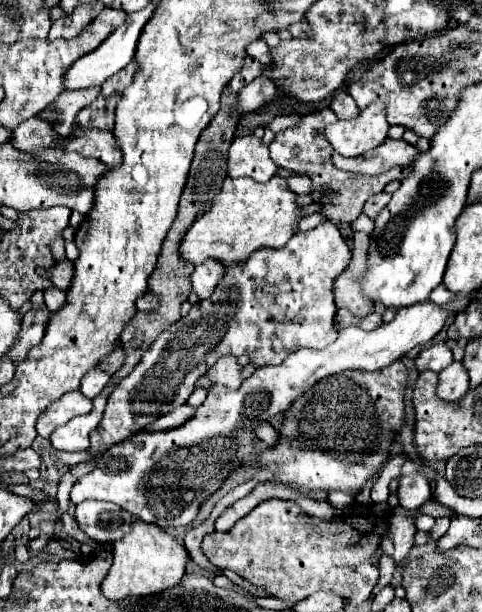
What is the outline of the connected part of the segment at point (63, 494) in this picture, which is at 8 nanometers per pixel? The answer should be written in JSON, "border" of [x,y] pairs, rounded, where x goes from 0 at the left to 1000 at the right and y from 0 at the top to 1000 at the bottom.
{"border":[[[141,768],[129,781],[127,788],[122,786],[120,791],[120,802],[116,817],[122,824],[122,832],[116,835],[116,840],[112,843],[112,855],[120,853],[124,850],[127,840],[131,837],[139,837],[145,820],[145,804],[149,801],[149,796],[158,789],[160,781],[156,778],[149,778],[147,770]]]}

